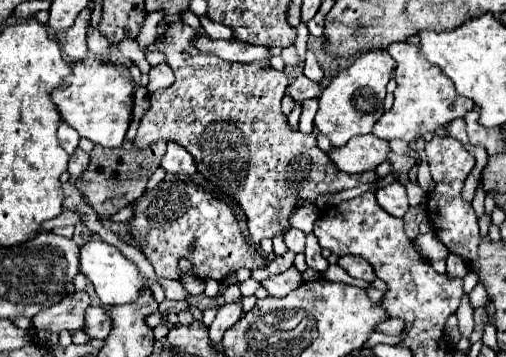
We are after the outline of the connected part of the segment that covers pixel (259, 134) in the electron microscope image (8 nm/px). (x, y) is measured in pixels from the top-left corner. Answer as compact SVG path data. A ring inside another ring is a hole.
M174 25L168 27L168 31L162 35L162 41L158 41L156 45L150 45L148 49L158 49L158 51L164 51L166 53L166 63L172 67L174 75L176 75L176 81L166 87L166 89L158 89L158 93L150 93L150 109L144 113L144 117L140 119L140 127L138 127L138 133L134 137L134 145L138 149L148 149L148 145L154 145L156 141L174 141L182 147L186 147L186 151L194 157L196 161L196 167L198 167L198 173L204 175L204 179L208 183L212 183L214 187L214 195L222 195L222 197L228 197L234 205L238 205L238 209L244 211L246 215L246 225L248 225L248 241L252 245L258 245L262 239L272 239L276 235L284 235L288 229L290 229L290 215L294 213L294 209L302 207L304 201L310 201L310 203L316 203L316 199L320 195L332 195L332 193L340 193L344 189L350 189L350 187L358 187L360 183L372 183L376 181L376 175L374 171L366 171L366 173L360 173L360 175L348 175L340 169L336 169L336 165L332 163L332 159L328 157L328 153L324 153L318 143L316 143L316 133L300 133L298 129L292 129L290 123L288 123L288 117L280 111L280 101L284 97L284 91L290 83L290 79L286 77L286 73L282 71L276 71L272 69L266 61L254 61L254 63L228 63L228 61L220 61L220 57L216 55L208 55L208 53L202 53L202 55L194 55L192 61L186 61L182 57L182 53L176 53L174 51Z

